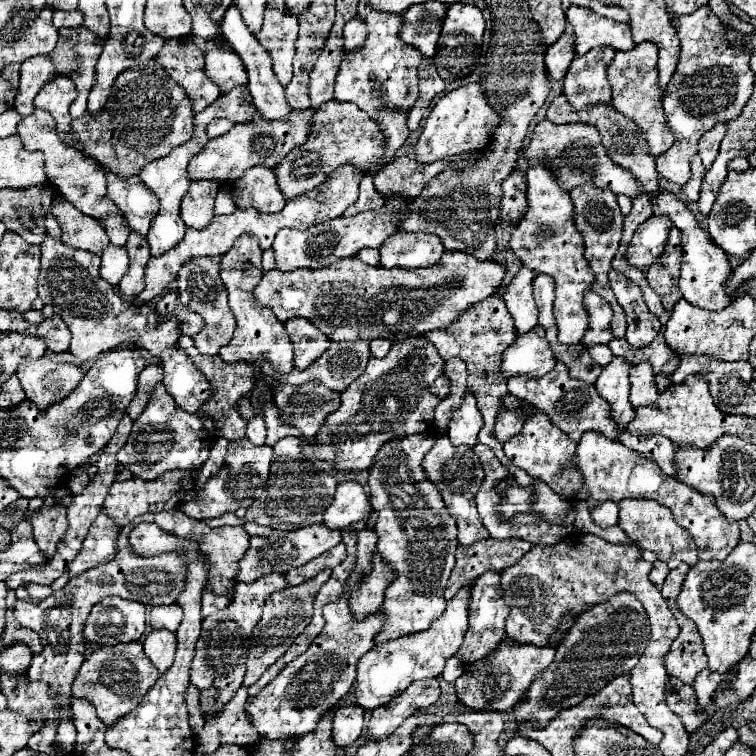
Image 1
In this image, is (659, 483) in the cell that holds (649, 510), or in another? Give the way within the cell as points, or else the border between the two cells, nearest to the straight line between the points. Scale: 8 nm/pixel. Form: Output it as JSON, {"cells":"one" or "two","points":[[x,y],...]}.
{"cells":"two","points":[[617,502],[627,498],[646,498],[658,501],[661,506],[665,505],[668,509],[671,509],[676,523],[690,532],[697,547],[699,560]]}

